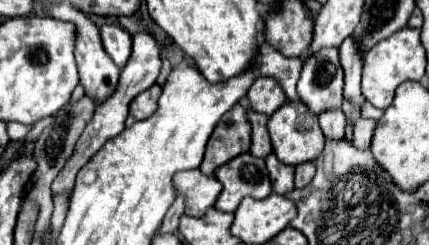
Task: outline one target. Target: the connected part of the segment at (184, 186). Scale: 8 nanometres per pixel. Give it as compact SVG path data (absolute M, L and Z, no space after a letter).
M190 169L174 175L174 187L180 195L186 195L186 215L192 217L202 217L222 191L220 181L200 173L200 169Z

